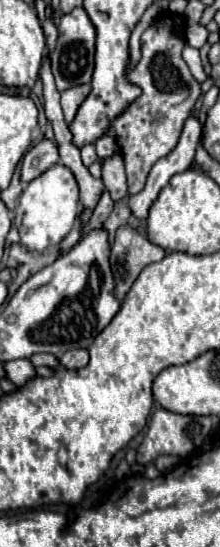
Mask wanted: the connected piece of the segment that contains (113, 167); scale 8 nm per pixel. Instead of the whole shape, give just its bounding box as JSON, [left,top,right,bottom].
[101,155,127,201]

